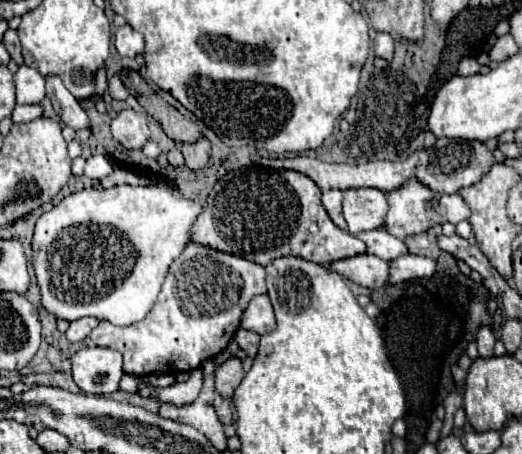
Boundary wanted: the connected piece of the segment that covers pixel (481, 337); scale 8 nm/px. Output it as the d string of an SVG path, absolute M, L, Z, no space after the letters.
M480 327L476 343L478 343L478 353L480 357L492 357L494 355L494 335L490 327Z

